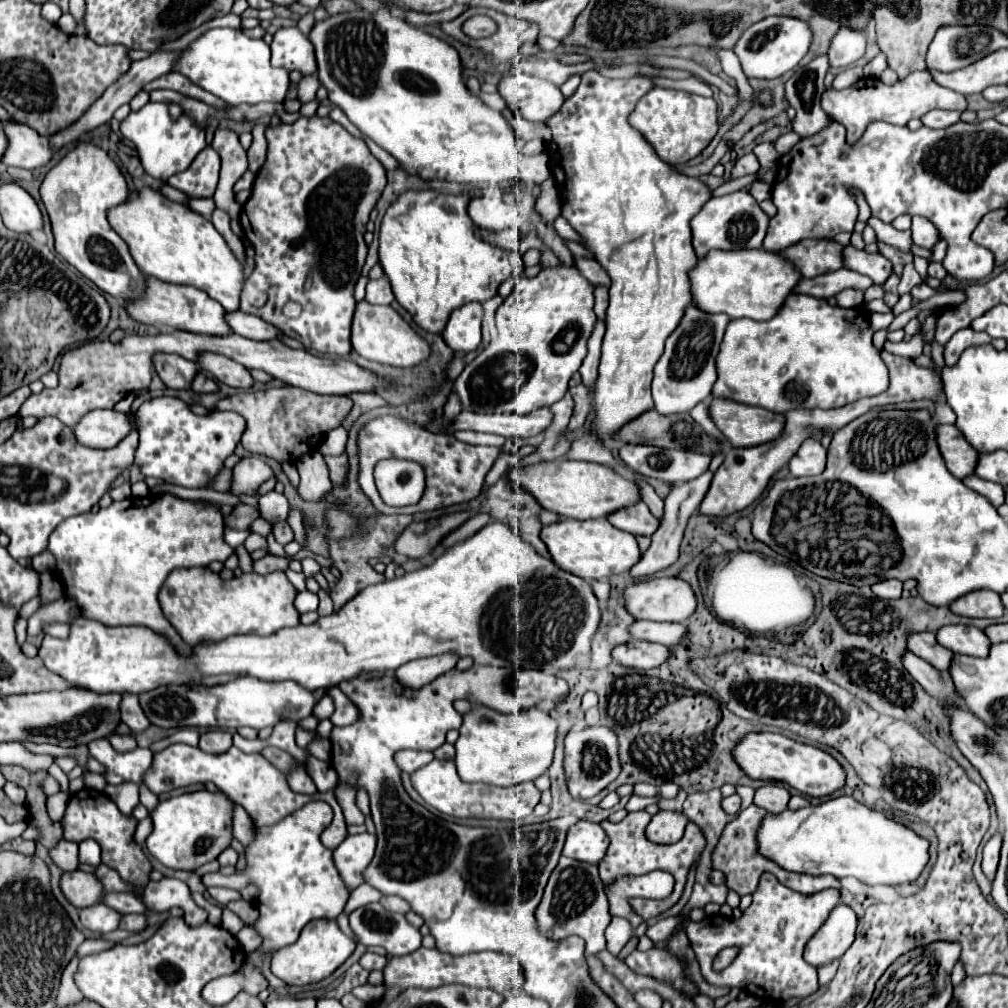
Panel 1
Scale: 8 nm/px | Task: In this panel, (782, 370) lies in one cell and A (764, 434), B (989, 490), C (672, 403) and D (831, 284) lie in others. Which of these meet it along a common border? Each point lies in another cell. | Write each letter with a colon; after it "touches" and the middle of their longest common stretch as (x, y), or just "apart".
A: touches (748, 404)
B: apart
C: touches (716, 357)
D: touches (811, 295)

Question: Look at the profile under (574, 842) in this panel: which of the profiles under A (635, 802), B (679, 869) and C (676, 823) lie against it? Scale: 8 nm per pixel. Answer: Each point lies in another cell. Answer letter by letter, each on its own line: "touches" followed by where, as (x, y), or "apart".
A: apart
B: touches (609, 842)
C: apart

